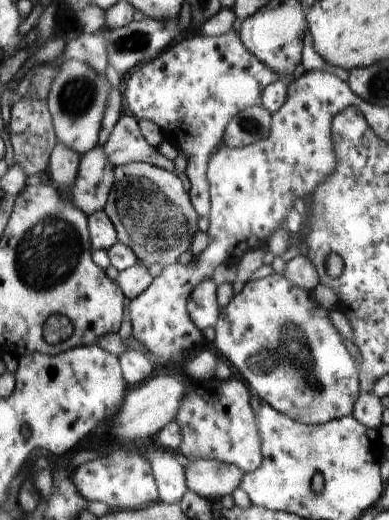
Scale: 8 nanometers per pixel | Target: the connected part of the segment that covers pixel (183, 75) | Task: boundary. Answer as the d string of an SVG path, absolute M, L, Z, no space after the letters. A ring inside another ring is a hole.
M232 29L222 37L204 37L202 33L190 39L186 37L124 79L126 111L138 121L152 121L160 129L162 141L168 141L176 153L182 149L186 159L184 169L190 181L188 193L200 219L210 221L212 201L206 171L208 161L222 145L220 141L224 141L224 129L244 109L262 105L262 95L274 81L280 81L280 75L260 63Z

